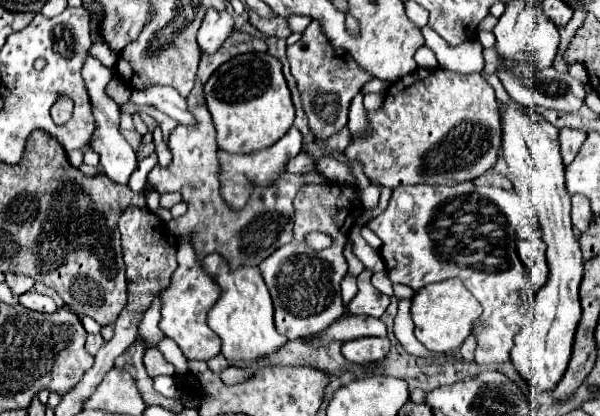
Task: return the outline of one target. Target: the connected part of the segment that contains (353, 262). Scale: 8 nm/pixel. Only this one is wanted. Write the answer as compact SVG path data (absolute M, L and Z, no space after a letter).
M348 236L348 244L344 246L344 256L346 256L346 262L348 262L348 272L352 276L358 276L364 270L364 266L360 264L360 260L352 252L352 240L350 240L350 236Z

